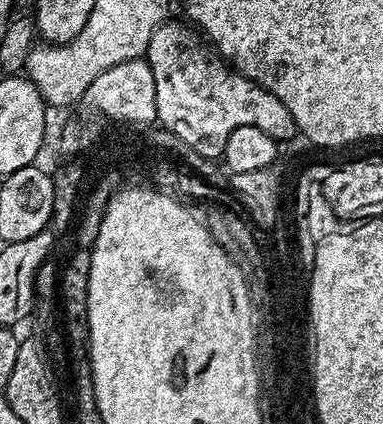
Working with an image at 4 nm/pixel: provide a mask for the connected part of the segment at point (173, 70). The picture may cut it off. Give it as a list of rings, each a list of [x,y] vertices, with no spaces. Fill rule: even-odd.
[[[166,20],[151,35],[147,60],[155,75],[157,121],[199,155],[220,158],[235,127],[259,127],[278,143],[298,136],[291,111],[271,91],[238,73],[192,24]]]

